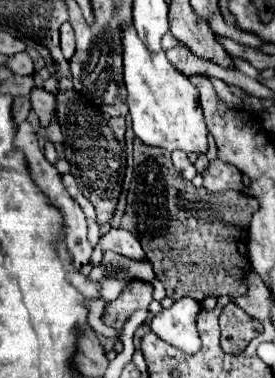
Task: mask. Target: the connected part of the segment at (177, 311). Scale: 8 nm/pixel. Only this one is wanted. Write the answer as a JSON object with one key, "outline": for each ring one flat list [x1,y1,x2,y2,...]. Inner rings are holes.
{"outline":[[179,298,173,302,171,308,161,310,151,320,151,330,169,344,181,348,183,352,197,352,199,350,199,336,195,328,195,316,201,310,199,302,191,298]]}

